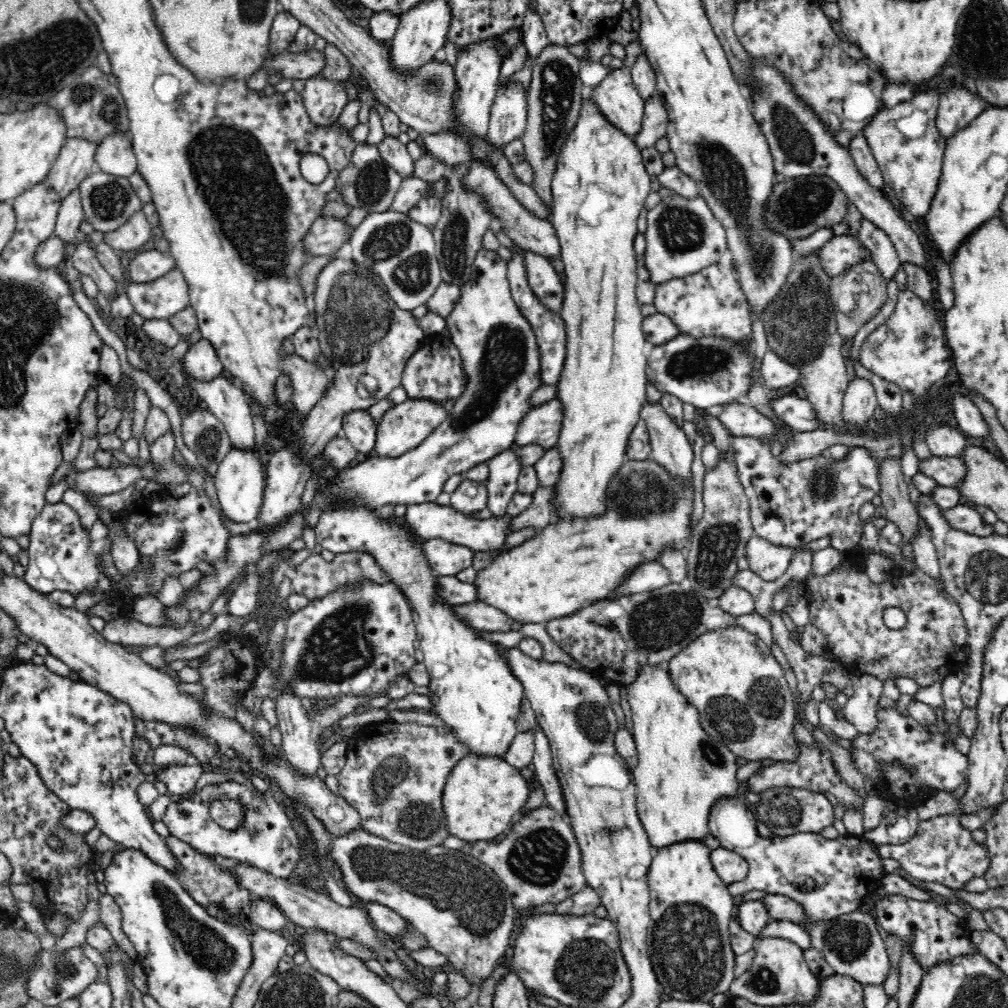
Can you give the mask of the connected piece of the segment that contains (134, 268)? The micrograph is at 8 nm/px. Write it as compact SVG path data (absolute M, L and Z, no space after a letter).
M156 248L138 251L134 260L128 262L128 273L132 283L152 282L178 268L176 259Z

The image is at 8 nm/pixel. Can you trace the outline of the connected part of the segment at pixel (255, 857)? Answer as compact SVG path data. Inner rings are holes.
M234 781L212 786L204 786L191 799L171 802L161 819L168 827L169 834L188 843L198 853L210 856L222 856L231 861L250 864L283 879L292 879L300 870L300 838L292 828L290 818L284 808L276 802L270 792L265 797L258 797L246 786ZM241 796L246 799L247 814L251 816L250 824L243 829L229 831L212 820L210 804L216 797Z

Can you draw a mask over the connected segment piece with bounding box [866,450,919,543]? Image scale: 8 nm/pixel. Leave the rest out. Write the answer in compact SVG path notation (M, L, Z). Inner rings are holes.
M871 450L866 451L868 451L870 457L874 457L876 463L878 463L879 495L881 496L881 505L886 509L886 518L900 529L900 532L903 534L903 542L910 543L910 538L918 532L919 515L908 496L908 483L904 481L901 459L895 458L895 456L877 456L877 454L873 454Z

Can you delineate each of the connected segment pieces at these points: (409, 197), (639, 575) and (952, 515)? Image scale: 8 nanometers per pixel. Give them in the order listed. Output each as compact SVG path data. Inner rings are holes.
M416 176L401 181L392 210L406 213L410 208L420 204L426 197L438 197L442 200L447 193L447 177L436 182L426 182Z
M648 560L632 568L612 590L611 598L653 591L671 583L669 570L658 560Z
M967 503L941 510L941 516L946 519L946 523L950 527L956 527L956 529L960 529L960 531L968 534L985 537L995 533L992 524L987 524L973 506Z

